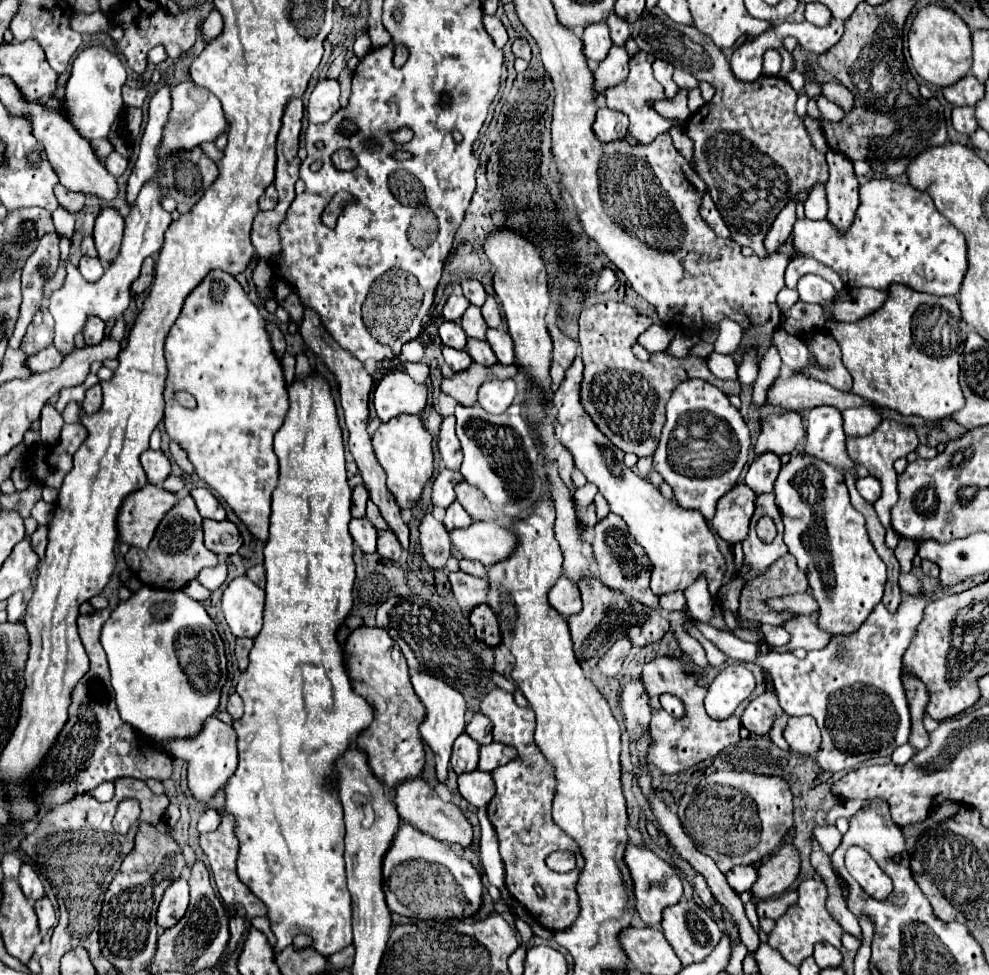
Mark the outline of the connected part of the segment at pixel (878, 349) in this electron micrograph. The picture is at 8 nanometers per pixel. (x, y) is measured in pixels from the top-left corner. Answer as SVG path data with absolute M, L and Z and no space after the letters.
M891 284L879 312L871 312L871 316L855 322L825 322L823 328L841 346L843 364L853 378L853 394L877 406L893 408L903 416L915 414L929 422L941 420L963 408L965 398L959 388L959 356L965 344L965 322L957 296L939 298L927 292L913 292L913 288L903 288L903 284Z

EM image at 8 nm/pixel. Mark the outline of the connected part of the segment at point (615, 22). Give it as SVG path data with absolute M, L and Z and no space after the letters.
M611 12L605 22L607 22L609 30L611 30L613 44L623 46L627 42L627 38L629 38L629 24L625 20L621 20L621 16L615 16L615 12Z

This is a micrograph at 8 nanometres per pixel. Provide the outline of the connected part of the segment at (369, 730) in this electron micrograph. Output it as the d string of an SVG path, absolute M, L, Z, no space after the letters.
M359 626L351 632L345 642L345 652L349 652L349 676L353 690L365 700L381 698L383 704L371 704L375 712L373 724L369 724L357 740L357 746L367 752L369 768L377 778L383 778L389 788L395 788L405 778L417 778L425 764L423 742L417 726L425 718L425 708L417 700L413 686L409 682L407 660L401 656L399 644L381 628Z

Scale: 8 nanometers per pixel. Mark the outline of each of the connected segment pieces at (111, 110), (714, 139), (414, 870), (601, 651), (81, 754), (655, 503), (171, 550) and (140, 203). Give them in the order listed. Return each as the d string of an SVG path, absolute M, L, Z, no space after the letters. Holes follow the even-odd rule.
M89 46L77 54L77 58L73 60L71 76L65 84L65 98L61 100L61 106L67 120L79 132L79 136L83 136L85 140L107 136L117 114L123 110L121 88L125 86L125 80L127 70L121 58L105 46Z
M659 10L651 12L651 32L647 28L643 30L643 26L631 30L631 36L639 44L639 48L651 52L655 58L673 64L679 70L687 70L697 80L713 84L717 90L711 102L691 114L691 118L683 126L685 134L693 140L693 170L705 182L719 214L723 214L723 220L731 230L731 240L741 242L741 246L751 246L759 258L769 256L763 248L763 238L781 208L795 198L795 192L809 190L815 182L827 182L829 174L825 154L821 154L811 144L803 122L795 114L795 90L783 78L759 76L759 80L751 84L735 80L727 58L719 48L715 48L715 44L711 44L711 40L707 40L707 36L703 36L693 26L675 24L671 18L663 16L663 12L655 12Z
M399 824L399 832L383 858L383 888L391 912L419 920L467 918L479 910L481 878L469 860L455 856L439 840L421 834L411 824Z
M591 580L591 584L583 584L583 588L579 590L583 598L583 610L575 616L569 616L567 622L575 644L575 656L581 666L595 666L605 656L605 652L615 644L615 640L623 636L627 636L633 646L645 646L655 640L661 640L669 628L669 622L655 608L645 608L643 604L629 600L621 592L611 592L599 580Z
M111 608L95 610L89 616L79 616L77 626L79 626L79 636L81 642L87 650L87 656L91 660L89 672L79 680L79 684L73 690L73 704L69 708L69 720L65 728L61 730L51 754L41 766L41 772L35 776L35 792L37 792L37 782L39 782L39 796L43 802L43 810L49 810L51 804L63 804L71 800L77 794L83 794L95 784L101 784L105 780L115 780L115 778L137 778L137 780L163 780L171 776L171 756L165 754L163 750L157 750L153 744L147 744L147 756L141 752L141 742L139 734L125 724L119 718L117 704L115 704L115 694L109 684L109 666L105 652L101 650L99 634L101 626L105 624L107 616L111 614Z
M577 356L575 362L565 372L565 378L553 396L557 418L561 424L561 426L555 426L557 440L565 448L569 448L569 452L575 458L575 466L587 476L589 482L593 482L599 488L599 494L605 496L605 500L611 506L611 512L619 514L625 520L627 532L631 534L635 544L639 544L645 550L651 562L651 590L655 594L685 590L689 588L689 584L697 582L697 578L705 576L709 592L715 598L719 588L725 582L727 562L725 562L725 556L719 552L717 540L709 530L705 518L695 510L687 510L687 508L681 508L679 504L673 504L673 500L665 498L653 484L649 484L645 478L641 478L639 474L635 474L631 468L623 464L623 452L619 452L619 448L615 448L597 430L593 420L581 408L581 402L579 402L581 372L583 372L583 362L581 362L581 356ZM605 450L613 454L611 462L605 458Z
M185 496L177 502L175 508L171 508L161 524L157 526L157 532L149 544L147 550L129 548L125 554L125 562L129 570L147 586L163 588L163 590L181 590L187 582L191 582L201 568L213 568L219 564L217 554L209 552L203 546L203 530L201 530L203 518L197 512L197 506L191 496Z
M147 182L137 202L131 206L129 216L125 218L125 236L119 250L119 256L111 262L111 266L105 270L103 278L97 282L87 282L79 274L79 270L67 262L67 278L63 288L53 292L49 298L49 312L55 318L55 346L61 354L71 354L75 350L75 334L83 332L87 316L95 314L101 320L111 320L115 316L121 316L131 300L131 282L139 276L141 264L147 256L155 256L163 246L163 234L171 224L171 214L163 210L159 204L159 182Z

